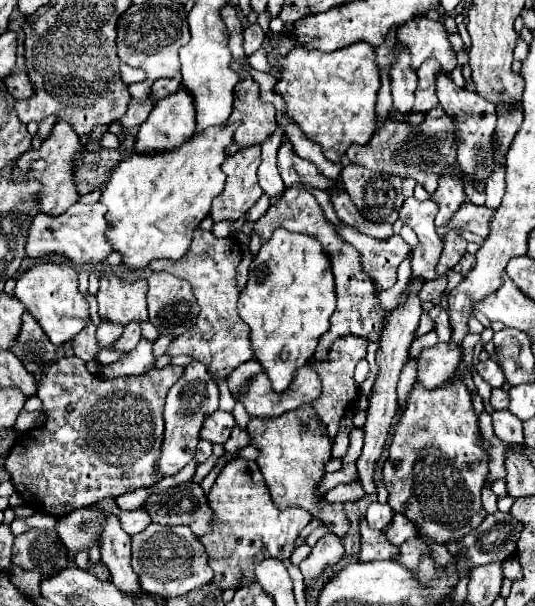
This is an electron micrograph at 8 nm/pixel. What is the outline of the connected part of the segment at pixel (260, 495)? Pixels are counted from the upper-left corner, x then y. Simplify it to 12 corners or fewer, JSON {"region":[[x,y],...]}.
{"region":[[258,465],[222,467],[208,503],[214,581],[240,589],[254,563],[290,557],[312,521],[278,509]]}

